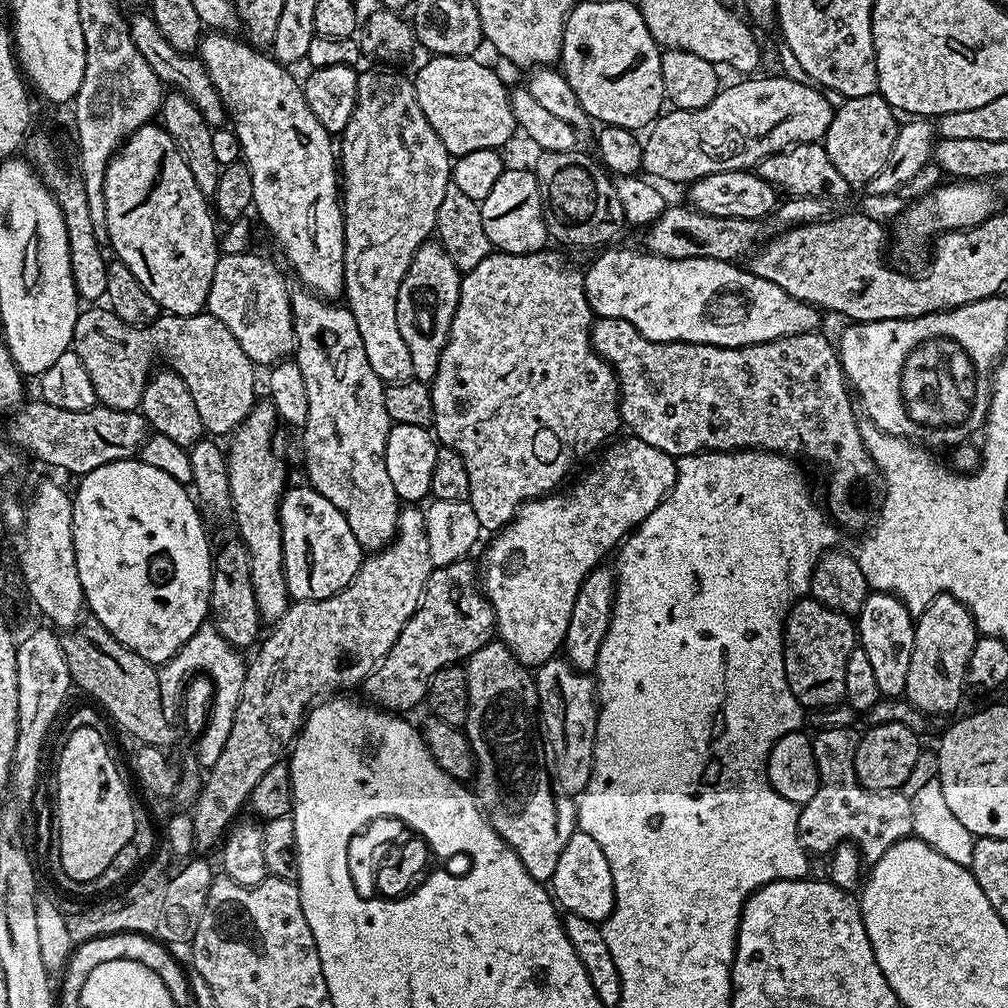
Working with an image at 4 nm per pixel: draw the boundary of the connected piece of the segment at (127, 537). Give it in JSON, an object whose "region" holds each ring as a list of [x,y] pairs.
{"region":[[[139,458],[119,460],[110,462],[106,466],[98,466],[98,470],[90,470],[79,479],[80,485],[72,496],[74,554],[78,562],[78,578],[82,582],[87,611],[99,624],[106,626],[106,630],[110,630],[110,634],[114,634],[114,638],[118,638],[118,642],[122,642],[127,648],[134,650],[134,654],[146,658],[146,662],[163,666],[202,627],[210,612],[214,552],[213,549],[208,549],[208,536],[204,533],[203,522],[205,523],[205,521],[202,519],[202,513],[193,493],[185,485],[170,478],[170,474],[166,474],[163,470],[157,470],[155,466],[146,466]]]}

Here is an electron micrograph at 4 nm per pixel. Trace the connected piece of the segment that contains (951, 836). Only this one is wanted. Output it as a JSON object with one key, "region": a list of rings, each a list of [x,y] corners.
{"region":[[[921,750],[918,754],[918,762],[914,762],[914,770],[910,774],[910,778],[906,778],[902,789],[912,801],[914,819],[911,824],[913,835],[928,845],[934,846],[940,854],[945,854],[946,858],[950,858],[951,861],[969,867],[973,860],[973,846],[976,838],[966,830],[966,826],[962,825],[962,822],[958,821],[958,817],[950,811],[950,806],[947,804],[945,794],[942,791],[942,782],[937,776],[935,751]]]}

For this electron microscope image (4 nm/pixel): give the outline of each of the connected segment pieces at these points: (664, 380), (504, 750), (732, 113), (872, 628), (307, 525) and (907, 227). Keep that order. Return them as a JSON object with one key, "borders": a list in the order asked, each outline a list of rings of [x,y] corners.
{"borders":[[[[601,316],[593,319],[590,335],[592,337],[592,349],[616,371],[616,381],[620,383],[620,418],[623,427],[629,428],[627,431],[631,435],[638,437],[642,442],[650,442],[650,446],[662,450],[667,456],[673,458],[693,456],[696,452],[735,454],[745,448],[775,452],[789,458],[805,456],[806,459],[821,464],[828,471],[827,515],[841,529],[849,528],[852,532],[860,532],[868,523],[869,527],[877,519],[880,501],[884,498],[884,478],[880,475],[880,468],[864,445],[864,439],[860,433],[861,421],[856,420],[857,409],[854,407],[854,396],[850,391],[848,377],[844,374],[844,367],[840,364],[840,353],[837,345],[833,341],[831,344],[822,333],[823,331],[820,330],[795,332],[792,336],[780,336],[776,340],[761,344],[747,344],[741,348],[719,348],[713,344],[687,344],[684,340],[658,342],[646,338],[638,330],[634,330],[634,326],[630,326],[630,322],[626,322],[626,318]]],[[[491,642],[466,660],[468,674],[467,738],[475,756],[474,795],[494,830],[526,866],[530,878],[551,881],[558,857],[574,828],[560,820],[557,797],[540,746],[536,681],[533,673],[503,642]]],[[[759,76],[740,78],[737,84],[732,84],[729,88],[721,87],[716,97],[701,108],[673,107],[672,112],[665,111],[651,125],[647,133],[649,136],[643,137],[643,171],[657,181],[673,180],[674,183],[684,186],[706,174],[755,169],[762,158],[784,152],[793,144],[815,144],[823,141],[834,111],[834,104],[827,100],[829,97],[819,87],[803,79],[800,81],[791,80],[788,76]]],[[[869,591],[866,602],[858,617],[858,644],[866,650],[874,666],[874,679],[878,682],[881,697],[903,697],[906,686],[906,674],[910,674],[910,654],[914,654],[914,617],[908,613],[906,606],[897,596],[889,592]]],[[[311,486],[303,487],[289,487],[280,497],[280,533],[284,547],[284,573],[288,595],[293,601],[321,600],[338,594],[346,586],[350,586],[366,555],[358,538],[354,538],[354,530],[350,530],[350,522],[342,518],[342,510],[338,510],[334,502],[322,498],[322,494],[318,494]]],[[[966,180],[963,182],[948,182],[948,185],[936,189],[929,196],[921,198],[917,204],[912,204],[900,216],[894,232],[894,244],[908,256],[916,256],[924,243],[931,241],[941,232],[967,230],[988,219],[997,211],[996,192],[988,182]]]]}

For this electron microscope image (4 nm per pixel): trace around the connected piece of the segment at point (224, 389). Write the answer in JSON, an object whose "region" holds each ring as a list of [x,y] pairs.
{"region":[[[88,306],[74,326],[71,351],[82,358],[82,366],[86,366],[90,382],[94,382],[96,399],[105,408],[137,411],[156,359],[165,360],[165,365],[186,382],[205,433],[213,437],[227,437],[235,432],[258,402],[257,365],[238,346],[238,338],[207,310],[193,316],[162,314],[148,327],[135,328],[122,322],[107,306]]]}

